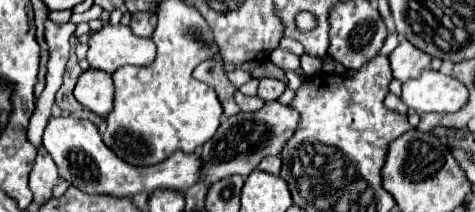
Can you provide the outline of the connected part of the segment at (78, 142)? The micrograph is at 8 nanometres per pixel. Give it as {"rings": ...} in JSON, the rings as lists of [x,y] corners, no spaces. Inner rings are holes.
{"rings":[[[51,116],[43,134],[43,146],[57,162],[59,174],[69,184],[75,184],[85,194],[113,194],[113,196],[133,196],[137,192],[155,192],[159,188],[171,188],[185,192],[193,184],[201,182],[201,156],[199,154],[183,154],[181,150],[171,154],[165,162],[157,166],[129,166],[121,162],[101,140],[97,126],[89,120],[73,118],[73,116]]]}

